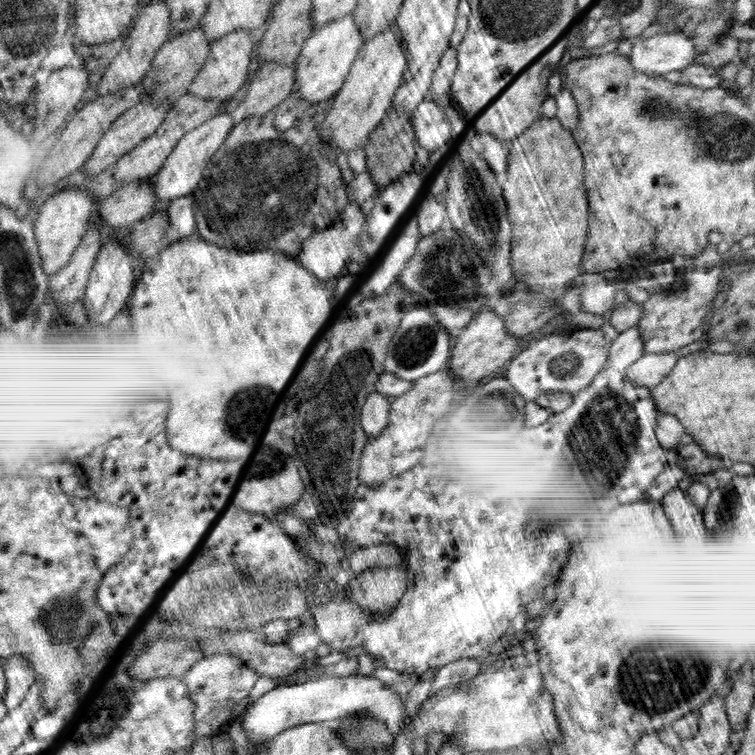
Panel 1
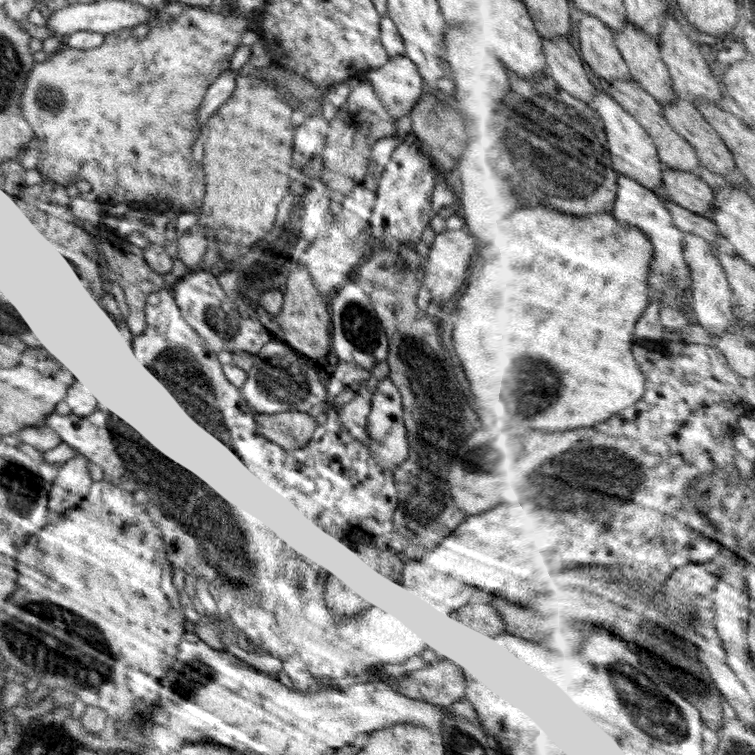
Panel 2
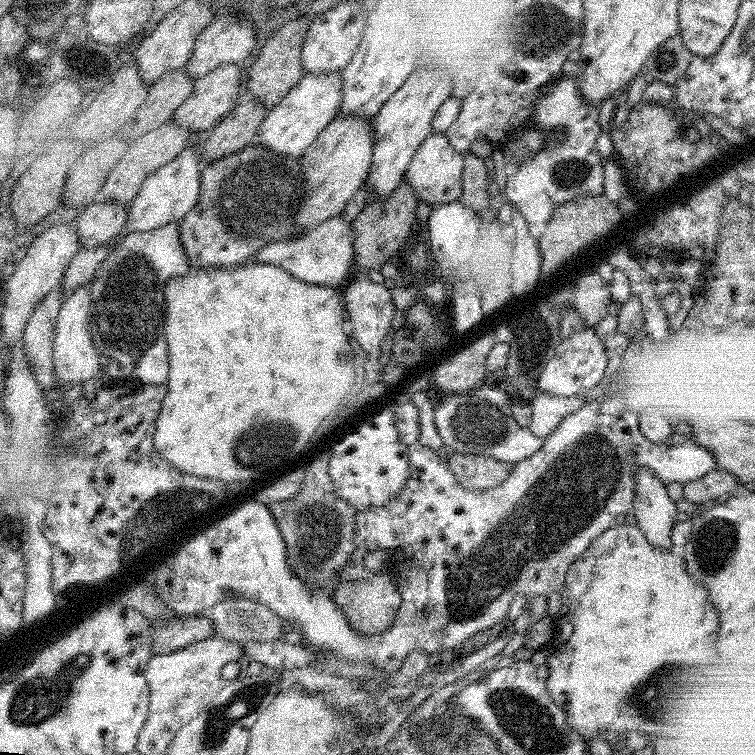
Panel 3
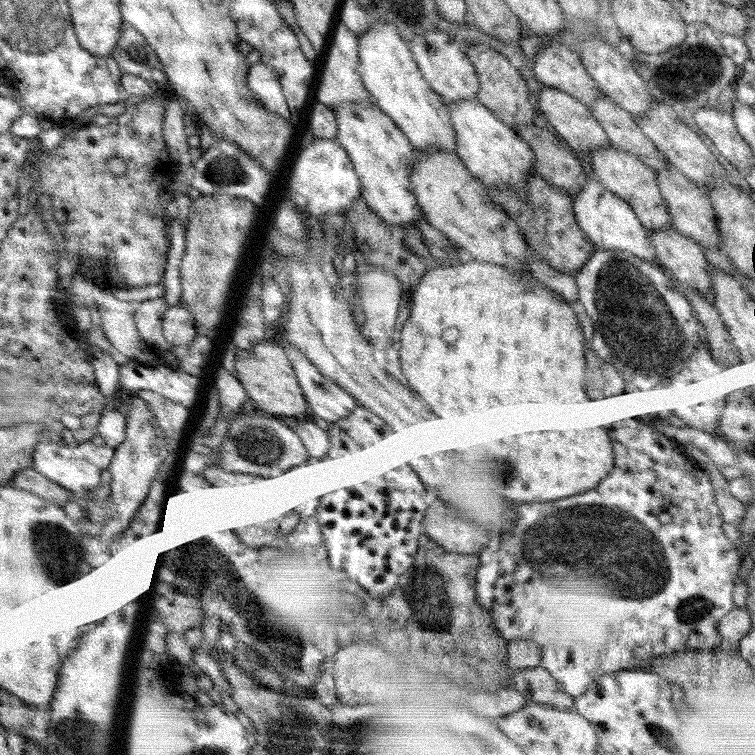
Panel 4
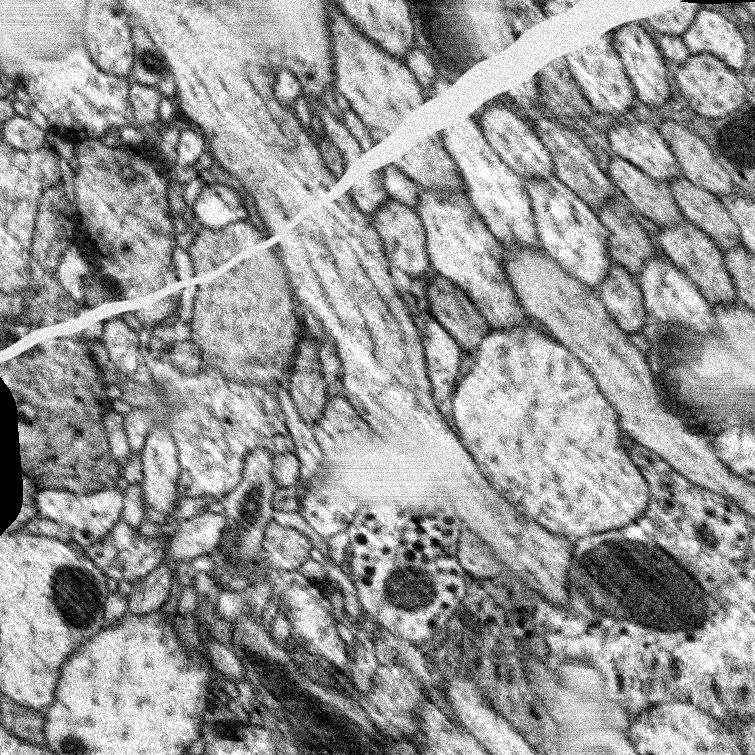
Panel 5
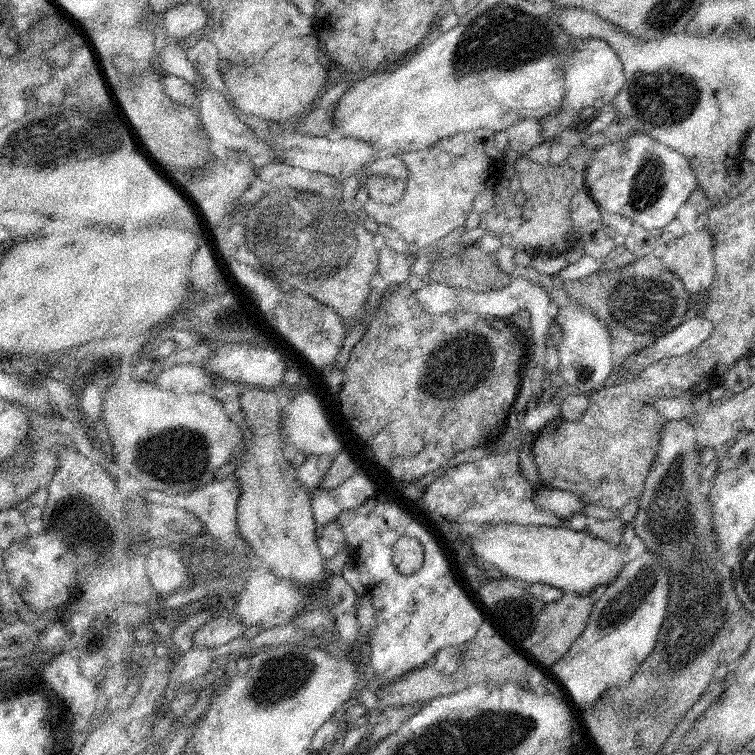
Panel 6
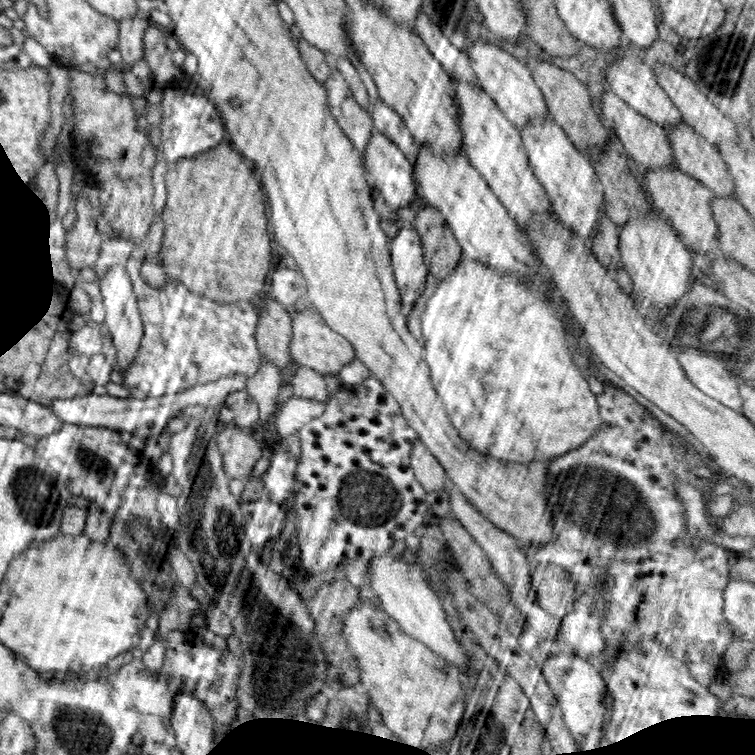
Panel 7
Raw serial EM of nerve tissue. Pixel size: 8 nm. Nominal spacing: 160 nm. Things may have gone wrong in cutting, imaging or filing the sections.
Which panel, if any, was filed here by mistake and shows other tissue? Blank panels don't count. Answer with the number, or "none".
6

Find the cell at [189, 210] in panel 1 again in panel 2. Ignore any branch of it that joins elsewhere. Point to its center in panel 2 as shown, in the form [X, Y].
[670, 279]

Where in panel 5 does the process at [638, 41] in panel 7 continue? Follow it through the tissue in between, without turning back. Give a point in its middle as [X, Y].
[643, 62]

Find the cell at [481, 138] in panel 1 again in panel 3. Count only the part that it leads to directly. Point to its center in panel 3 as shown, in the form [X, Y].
[524, 254]

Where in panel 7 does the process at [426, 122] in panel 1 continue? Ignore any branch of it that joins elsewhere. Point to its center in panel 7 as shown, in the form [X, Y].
[394, 175]

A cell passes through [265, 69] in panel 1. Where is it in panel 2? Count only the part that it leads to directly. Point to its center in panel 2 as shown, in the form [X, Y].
[565, 68]

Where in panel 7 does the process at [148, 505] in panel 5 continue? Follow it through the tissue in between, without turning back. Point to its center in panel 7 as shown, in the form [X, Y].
[126, 325]

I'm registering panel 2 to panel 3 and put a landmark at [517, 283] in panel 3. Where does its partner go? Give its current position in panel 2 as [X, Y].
[309, 195]

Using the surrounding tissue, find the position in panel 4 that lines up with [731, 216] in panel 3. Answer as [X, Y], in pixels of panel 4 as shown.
[31, 245]

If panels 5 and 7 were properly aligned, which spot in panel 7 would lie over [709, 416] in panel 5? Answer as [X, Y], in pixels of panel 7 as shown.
[673, 333]

